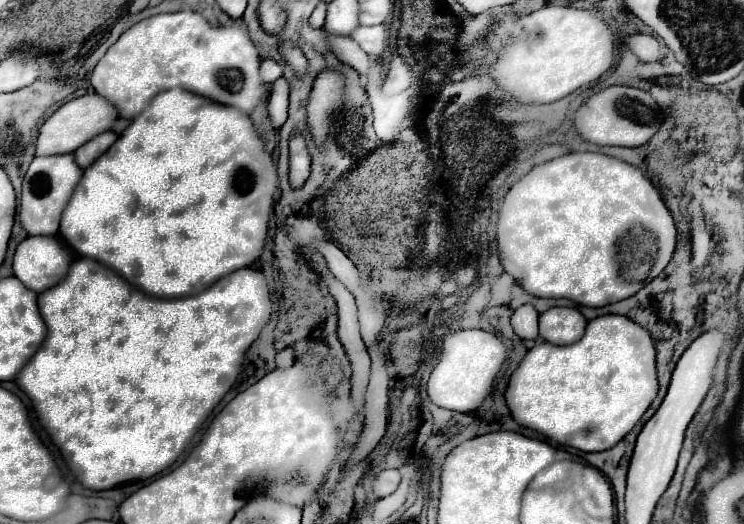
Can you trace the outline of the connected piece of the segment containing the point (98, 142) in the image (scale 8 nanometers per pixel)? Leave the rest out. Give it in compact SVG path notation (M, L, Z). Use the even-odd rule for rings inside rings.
M104 131L104 135L96 135L96 139L90 139L88 143L84 143L84 147L78 147L74 151L76 163L82 169L86 169L88 163L94 163L116 139L118 139L118 135L114 131Z

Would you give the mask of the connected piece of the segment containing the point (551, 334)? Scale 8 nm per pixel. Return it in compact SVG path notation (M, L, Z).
M554 307L538 317L540 337L552 345L576 343L586 329L584 315L574 307Z

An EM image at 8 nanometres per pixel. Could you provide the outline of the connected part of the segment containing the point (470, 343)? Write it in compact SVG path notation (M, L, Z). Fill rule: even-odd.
M466 329L450 333L442 339L442 355L438 365L432 369L430 379L426 383L426 391L432 403L444 409L454 409L460 413L474 411L484 397L490 395L494 377L500 369L500 365L506 359L506 347L504 343L486 331Z

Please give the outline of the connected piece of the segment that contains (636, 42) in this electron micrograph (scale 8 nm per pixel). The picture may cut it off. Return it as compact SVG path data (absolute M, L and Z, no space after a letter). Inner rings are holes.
M628 35L624 37L624 43L642 61L656 61L660 55L660 43L652 35Z

